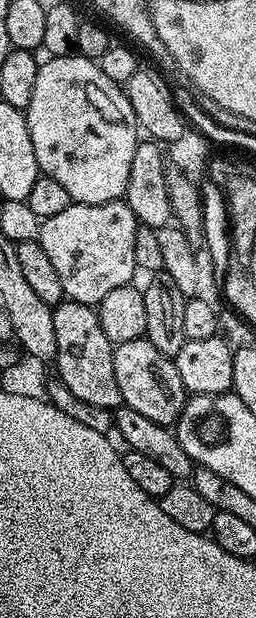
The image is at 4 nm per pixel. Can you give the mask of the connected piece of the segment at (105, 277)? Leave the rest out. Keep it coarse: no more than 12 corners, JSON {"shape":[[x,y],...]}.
{"shape":[[123,199],[42,218],[64,298],[132,284],[139,224]]}

